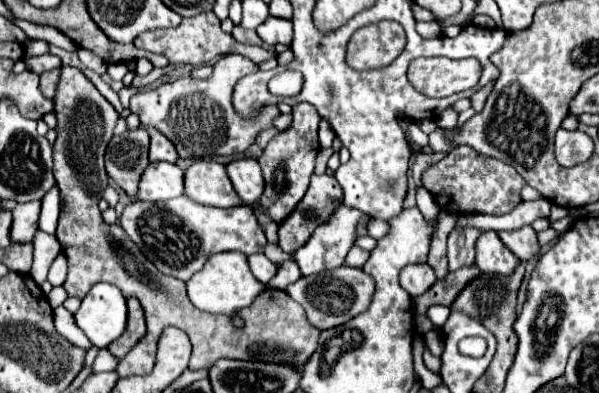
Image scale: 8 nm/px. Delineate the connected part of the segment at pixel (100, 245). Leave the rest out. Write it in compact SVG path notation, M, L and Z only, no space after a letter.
M62 67L54 95L54 113L58 119L58 137L54 143L54 177L56 185L60 187L62 203L56 239L68 257L68 277L64 281L64 289L68 295L82 299L92 285L106 281L116 285L126 299L136 297L146 315L148 335L124 359L118 361L116 373L120 377L150 373L156 355L156 341L162 329L168 325L182 329L190 337L192 369L210 367L214 361L218 361L218 357L292 363L302 369L308 357L316 351L320 329L314 329L314 325L306 321L304 309L292 301L286 291L266 287L250 307L236 311L236 315L242 317L244 327L234 327L230 315L210 315L196 309L186 297L184 281L160 273L134 245L134 241L130 241L120 225L104 223L98 209L98 201L102 199L102 193L108 185L104 153L120 115L74 67Z

